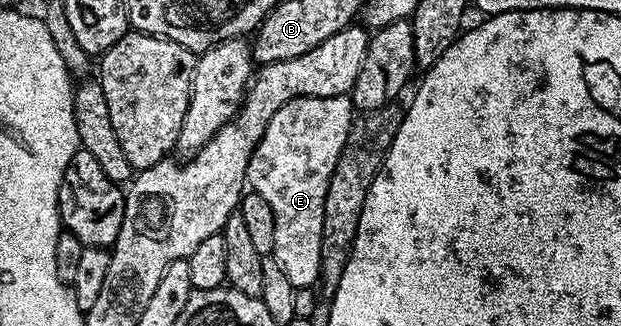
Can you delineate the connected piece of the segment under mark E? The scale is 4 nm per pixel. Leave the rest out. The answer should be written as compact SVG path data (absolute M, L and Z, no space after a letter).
M349 95L328 98L297 96L272 114L272 122L268 122L268 130L264 130L264 138L260 138L248 162L246 179L249 187L260 194L260 198L272 206L272 214L276 214L276 246L272 254L294 288L309 288L319 283L322 274L320 238L324 230L324 198L355 115L356 109Z

